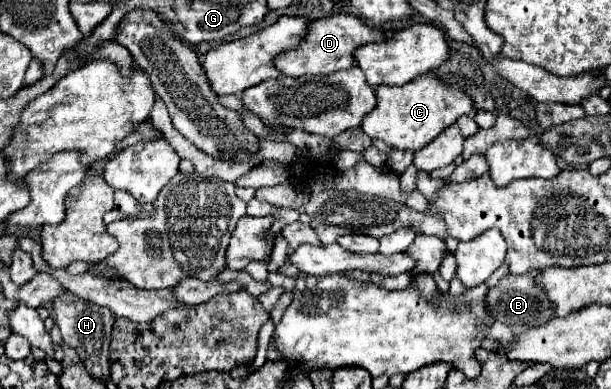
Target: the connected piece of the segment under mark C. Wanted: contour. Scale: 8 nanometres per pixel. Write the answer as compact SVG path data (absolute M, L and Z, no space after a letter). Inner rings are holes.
M421 75L405 85L379 85L375 89L377 105L361 121L361 131L371 139L381 139L393 149L417 151L431 143L445 127L457 121L461 115L475 117L475 107L459 89L449 89L441 81L433 81L429 75Z

